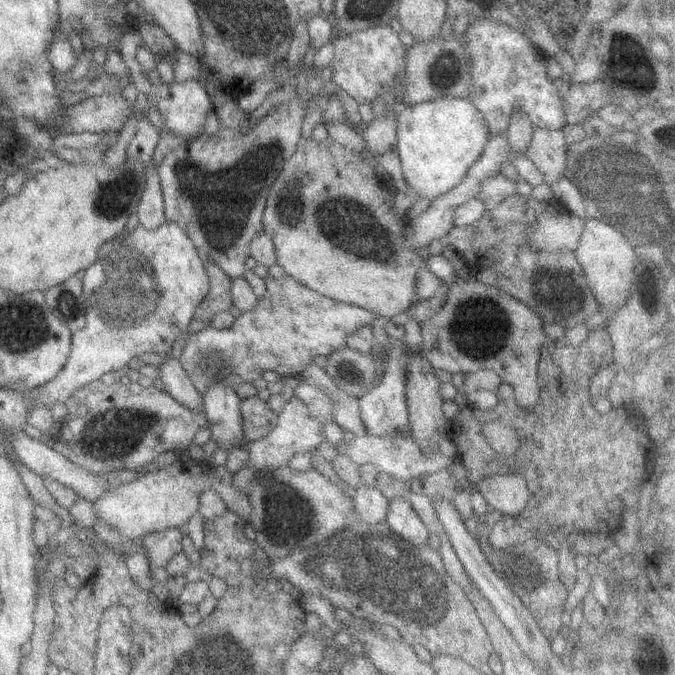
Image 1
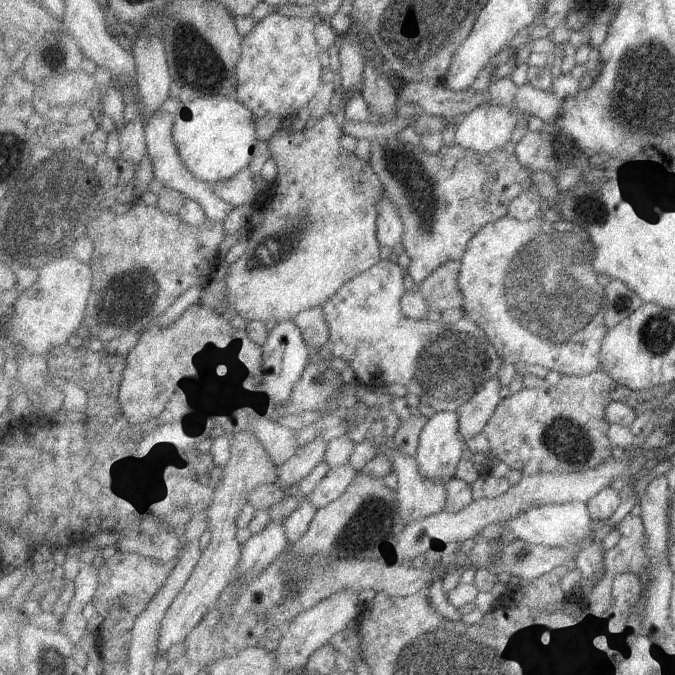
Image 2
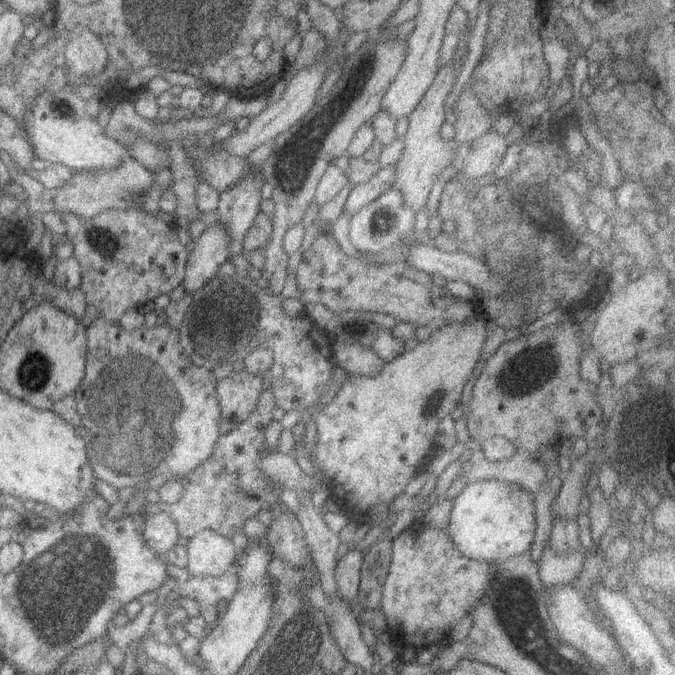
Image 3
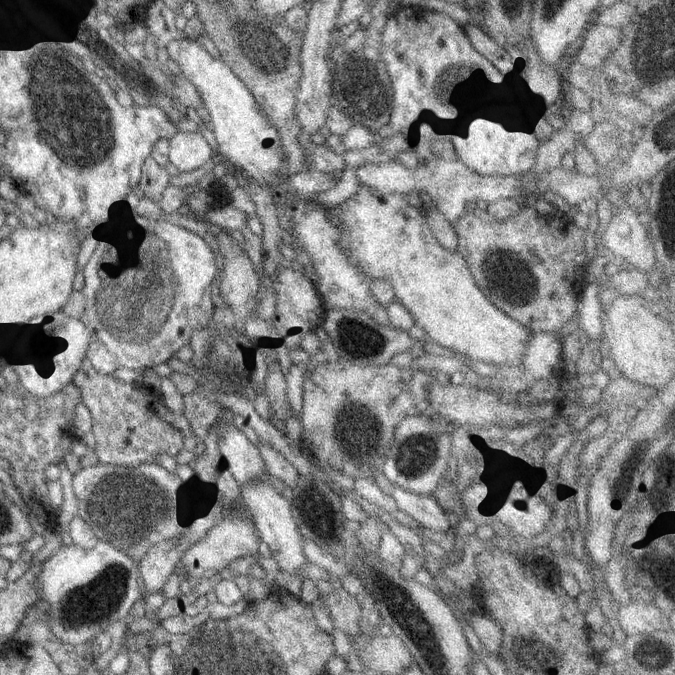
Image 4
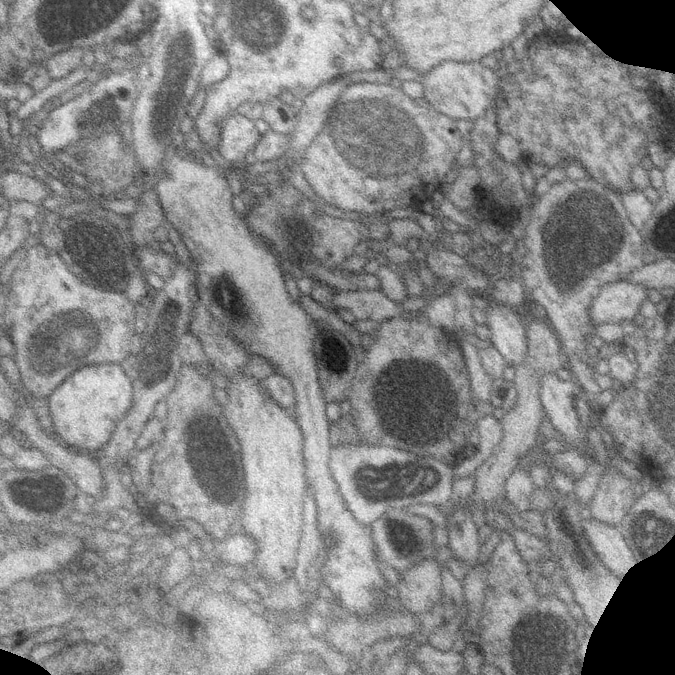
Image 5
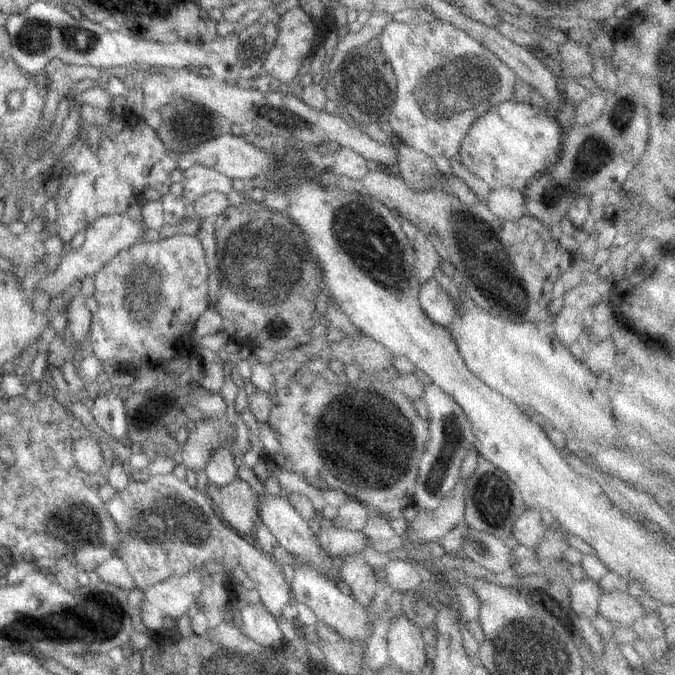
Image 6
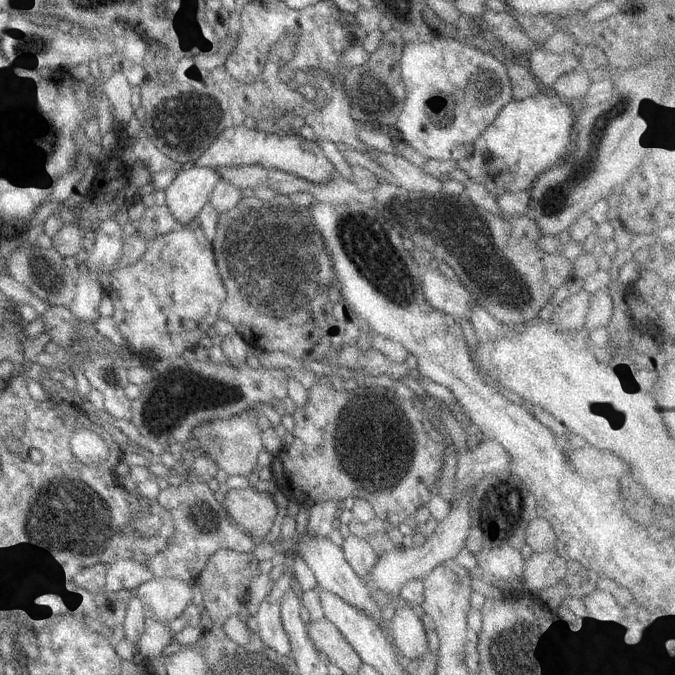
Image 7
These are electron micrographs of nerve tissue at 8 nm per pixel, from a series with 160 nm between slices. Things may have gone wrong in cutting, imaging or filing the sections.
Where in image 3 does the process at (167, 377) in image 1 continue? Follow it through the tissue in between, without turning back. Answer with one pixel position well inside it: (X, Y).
(211, 248)

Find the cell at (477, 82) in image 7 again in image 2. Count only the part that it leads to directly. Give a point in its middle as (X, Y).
(280, 69)

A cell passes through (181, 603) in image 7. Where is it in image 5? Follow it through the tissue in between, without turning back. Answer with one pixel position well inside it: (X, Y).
(619, 301)

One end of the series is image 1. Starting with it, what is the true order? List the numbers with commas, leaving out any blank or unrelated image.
1, 2, 3, 4, 5, 6, 7

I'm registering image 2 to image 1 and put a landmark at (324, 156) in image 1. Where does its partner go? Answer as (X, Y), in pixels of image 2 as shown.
(337, 152)

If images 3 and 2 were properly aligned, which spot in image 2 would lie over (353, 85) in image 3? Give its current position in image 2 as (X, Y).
(291, 591)

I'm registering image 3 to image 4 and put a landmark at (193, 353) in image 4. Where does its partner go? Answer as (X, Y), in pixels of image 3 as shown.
(192, 330)

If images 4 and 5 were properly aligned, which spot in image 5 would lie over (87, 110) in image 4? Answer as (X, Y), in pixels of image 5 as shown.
(242, 10)

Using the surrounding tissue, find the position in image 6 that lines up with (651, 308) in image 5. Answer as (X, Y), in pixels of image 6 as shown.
(177, 612)

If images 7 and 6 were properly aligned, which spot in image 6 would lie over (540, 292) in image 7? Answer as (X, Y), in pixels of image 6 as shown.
(533, 297)

